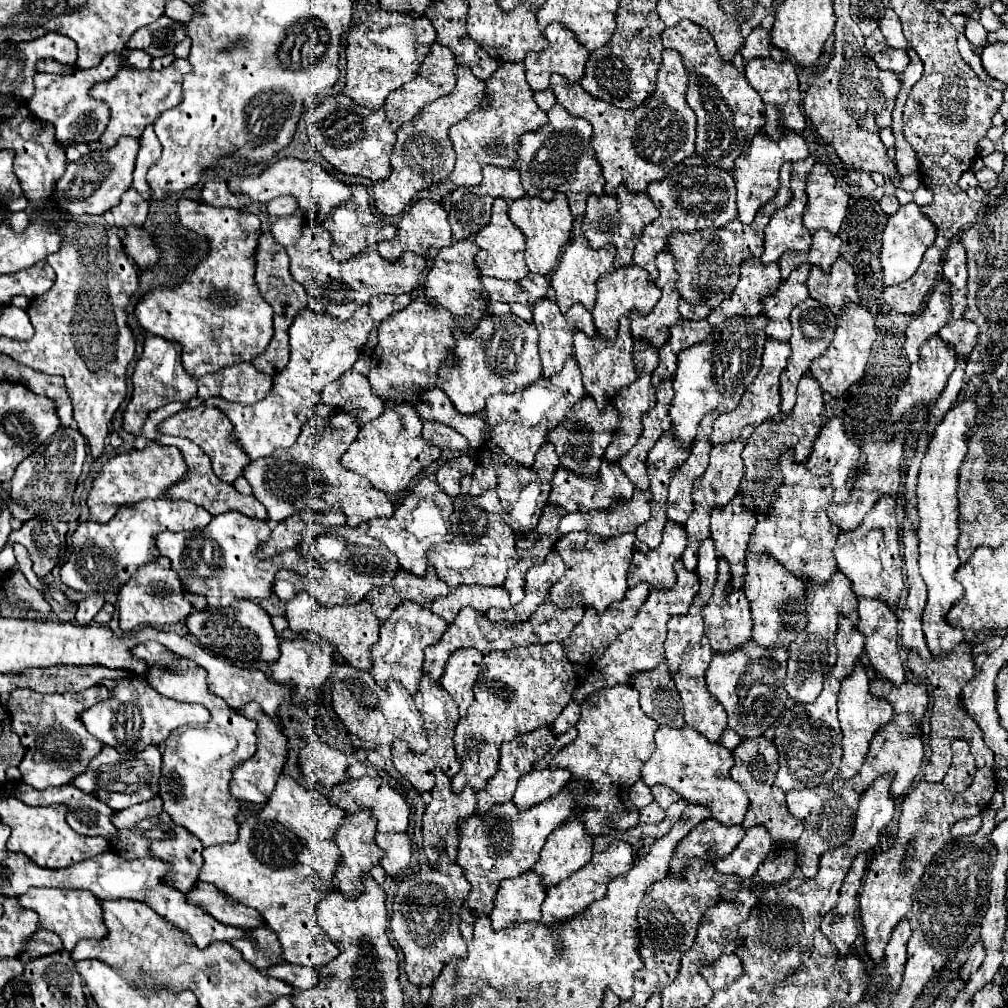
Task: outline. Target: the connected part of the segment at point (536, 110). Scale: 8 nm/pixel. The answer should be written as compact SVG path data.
M501 64L499 70L495 70L495 74L489 80L485 80L485 84L493 98L491 106L467 114L465 120L461 120L449 130L457 154L457 162L449 180L439 184L443 196L451 194L455 188L461 186L477 186L481 182L481 170L487 164L499 168L511 168L517 160L519 138L525 132L535 132L547 124L547 114L535 104L533 92L525 82L523 64Z

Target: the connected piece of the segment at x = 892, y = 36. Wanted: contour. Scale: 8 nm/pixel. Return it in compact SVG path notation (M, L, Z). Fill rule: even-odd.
M889 8L885 10L885 16L881 20L881 32L885 36L885 42L887 46L891 48L903 48L903 50L911 50L907 38L903 36L903 30L901 30L901 22L897 18L897 14Z

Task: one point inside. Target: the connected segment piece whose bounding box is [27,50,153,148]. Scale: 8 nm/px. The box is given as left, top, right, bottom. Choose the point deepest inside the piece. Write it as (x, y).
(65, 100)

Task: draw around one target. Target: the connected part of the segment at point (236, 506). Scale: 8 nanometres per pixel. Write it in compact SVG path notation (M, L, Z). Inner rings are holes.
M159 434L154 441L158 443L158 439L164 439L164 445L177 447L181 454L183 454L187 466L189 466L189 478L185 478L185 482L179 482L177 486L173 486L173 490L169 490L169 494L167 494L169 500L181 500L181 498L191 500L191 502L203 506L203 508L205 508L209 514L213 514L213 516L235 510L235 512L241 512L241 514L245 514L245 516L249 516L249 518L267 520L267 510L265 510L265 506L261 506L261 502L257 502L255 496L243 496L243 494L239 494L231 484L221 482L221 480L213 474L213 470L211 470L209 456L205 456L203 450L195 443L185 438L165 434Z

